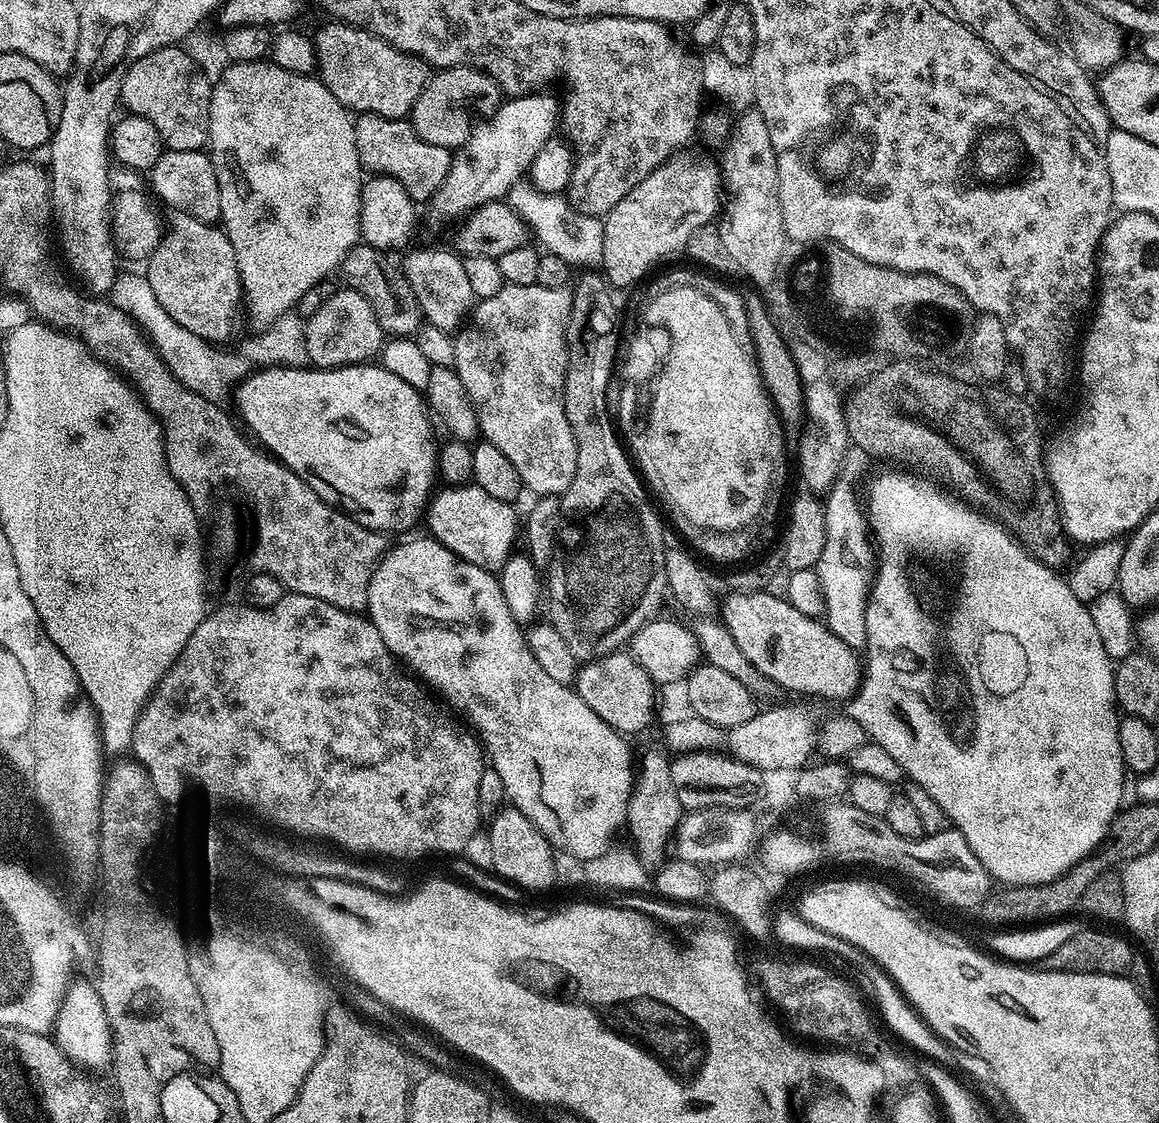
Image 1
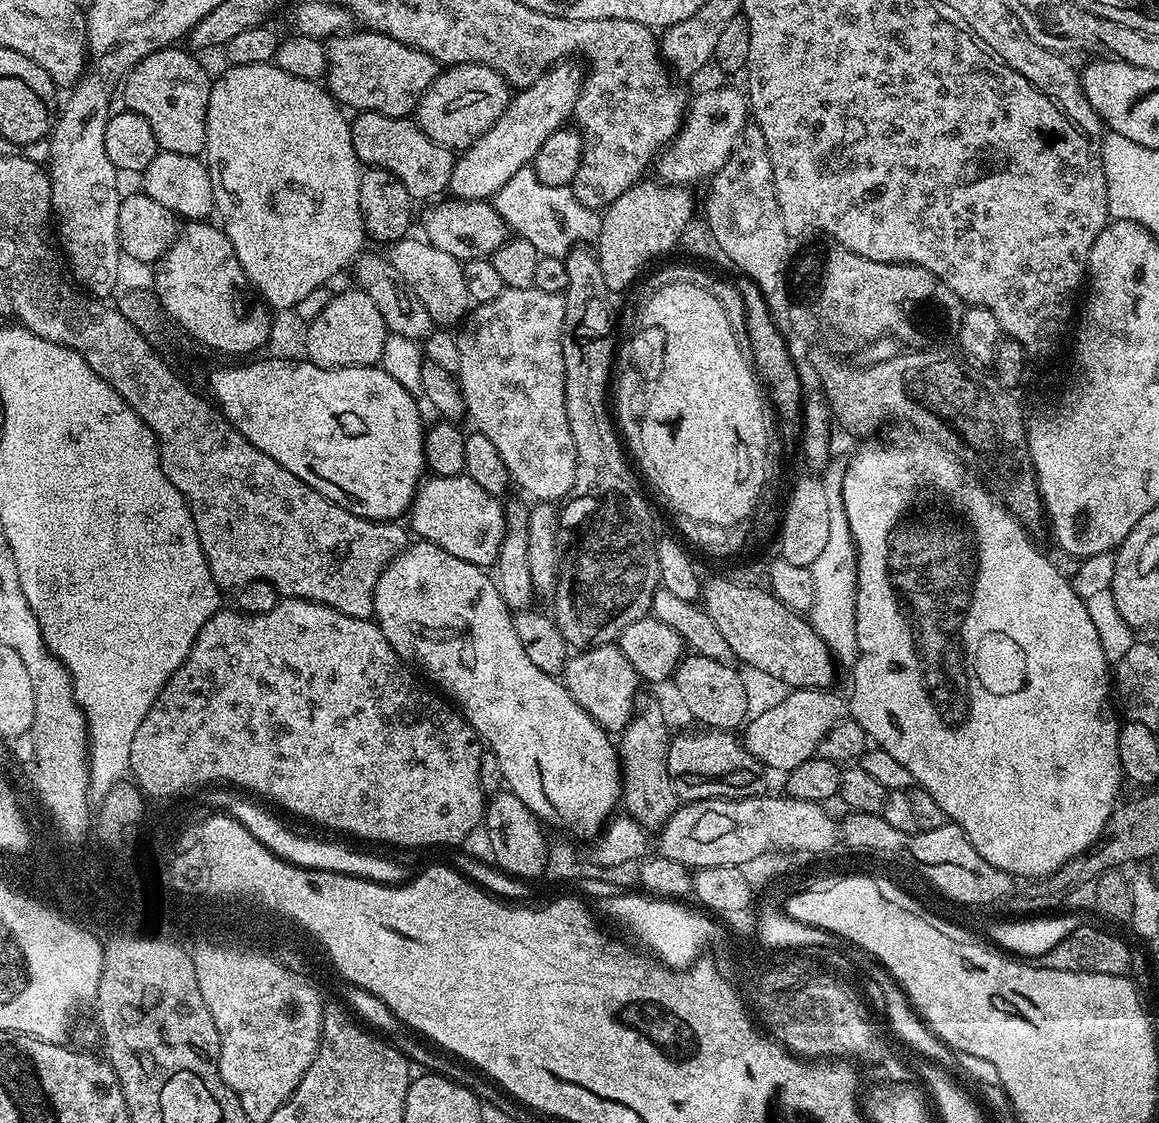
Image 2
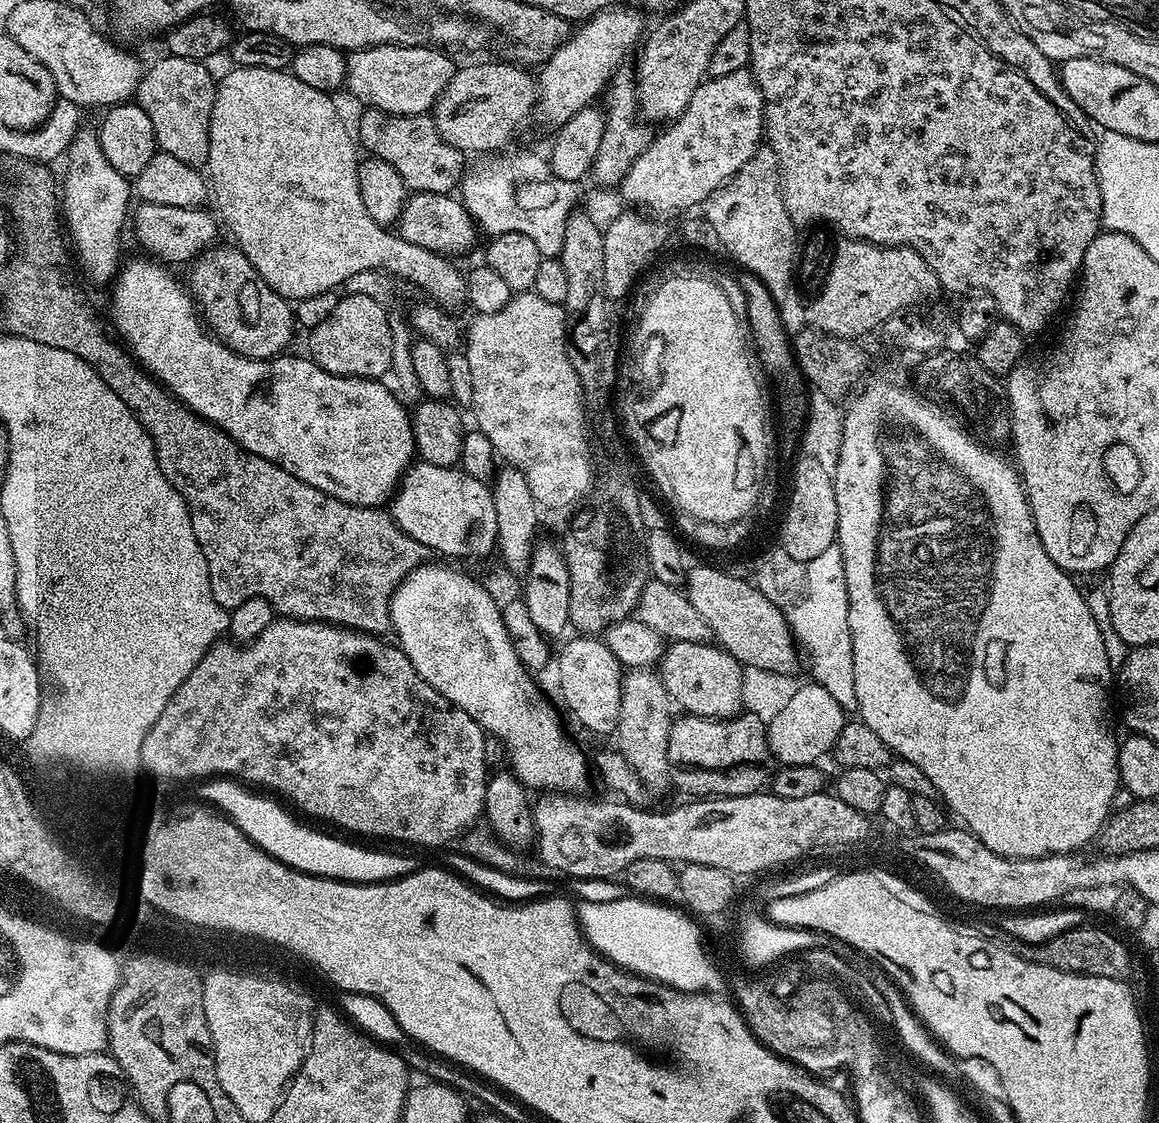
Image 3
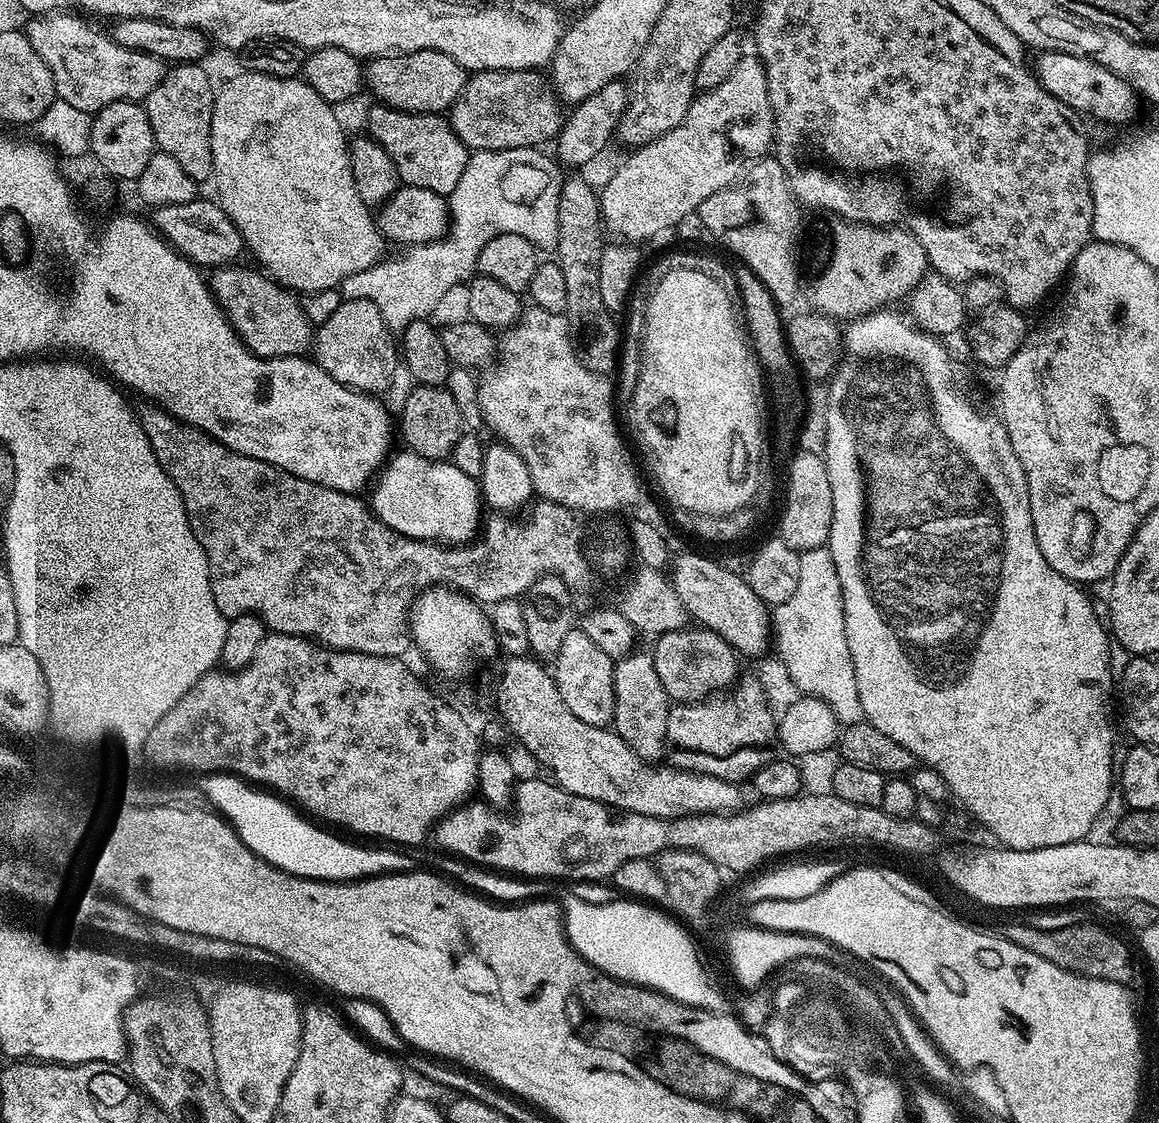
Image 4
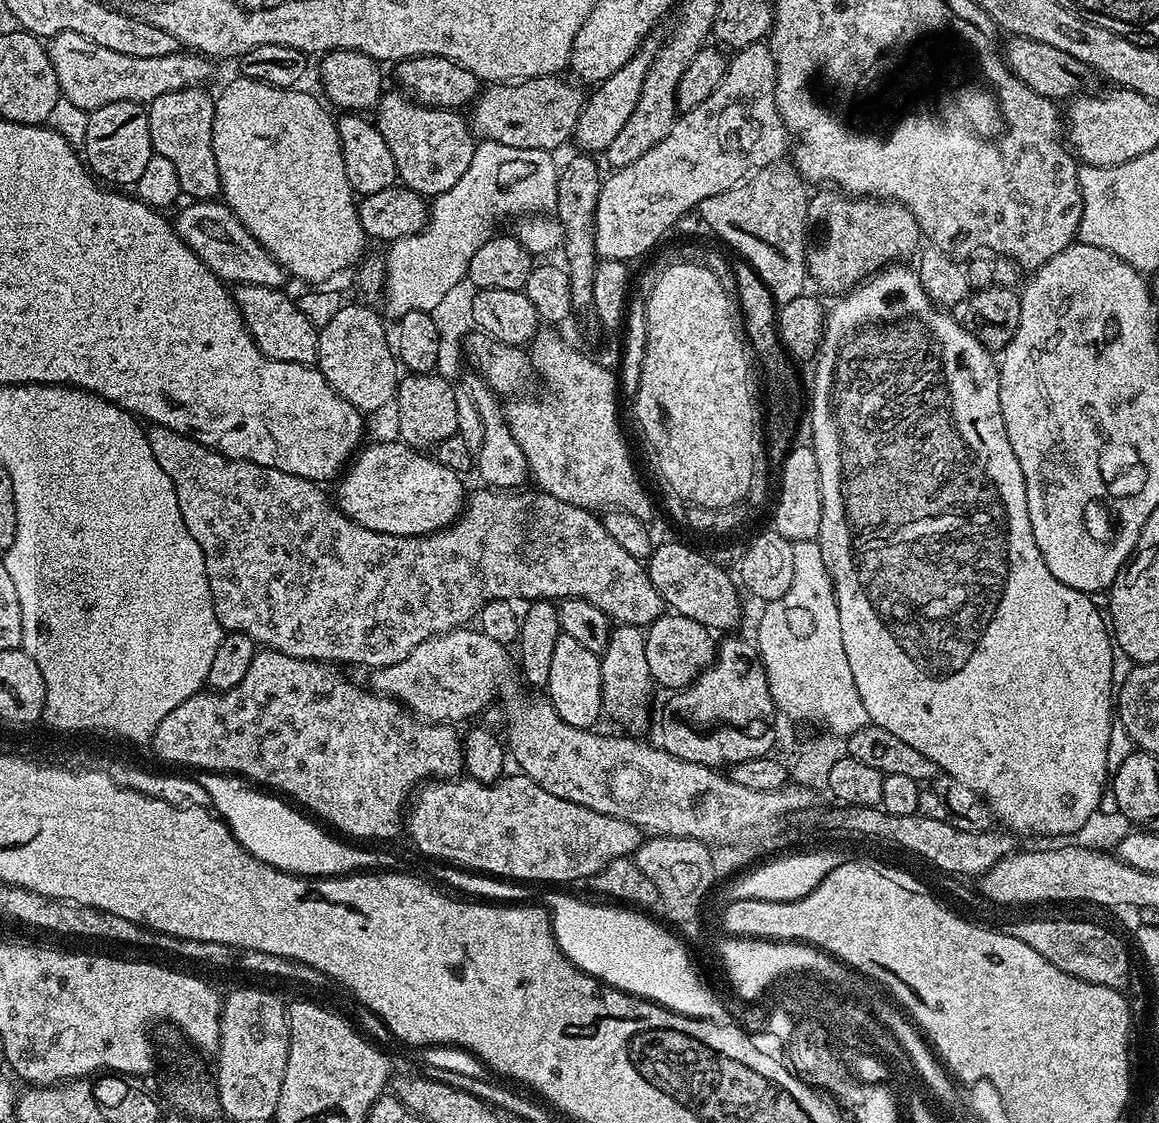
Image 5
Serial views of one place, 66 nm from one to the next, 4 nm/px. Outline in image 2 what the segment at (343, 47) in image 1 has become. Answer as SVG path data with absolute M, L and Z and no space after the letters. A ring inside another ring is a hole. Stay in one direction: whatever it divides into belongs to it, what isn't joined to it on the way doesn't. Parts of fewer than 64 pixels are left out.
M352 31L335 35L326 44L326 87L333 98L345 109L352 108L356 112L381 112L403 117L415 113L422 94L440 75L441 65L430 53L411 48L381 32Z

